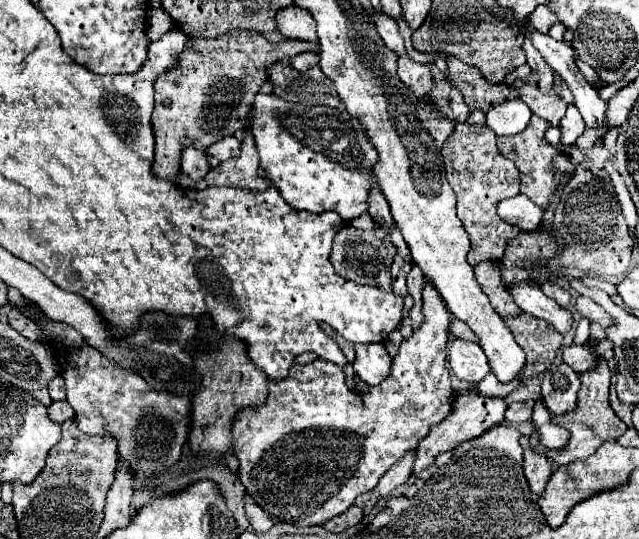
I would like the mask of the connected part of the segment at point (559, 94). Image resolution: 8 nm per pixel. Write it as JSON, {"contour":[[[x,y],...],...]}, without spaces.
{"contour":[[[533,73],[527,79],[517,79],[513,83],[519,87],[521,99],[533,109],[533,113],[547,119],[551,125],[555,125],[555,121],[561,119],[567,103],[571,103],[571,99],[573,99],[565,81],[561,81],[559,75],[555,75],[555,85],[553,85],[549,95],[543,95],[539,91],[539,87],[535,85]]]}

